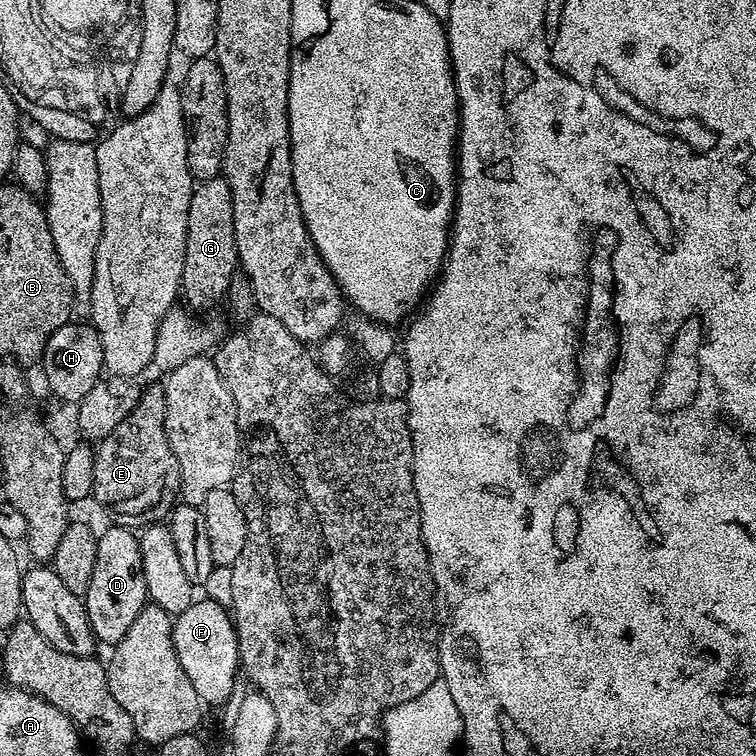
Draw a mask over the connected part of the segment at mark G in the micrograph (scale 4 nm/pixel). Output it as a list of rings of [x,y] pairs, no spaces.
[[[223,178],[205,180],[197,183],[190,198],[188,233],[186,234],[186,258],[184,259],[184,279],[182,281],[183,299],[188,299],[187,307],[208,308],[225,299],[228,295],[230,278],[238,271],[236,243],[234,242],[234,202],[228,181]]]

